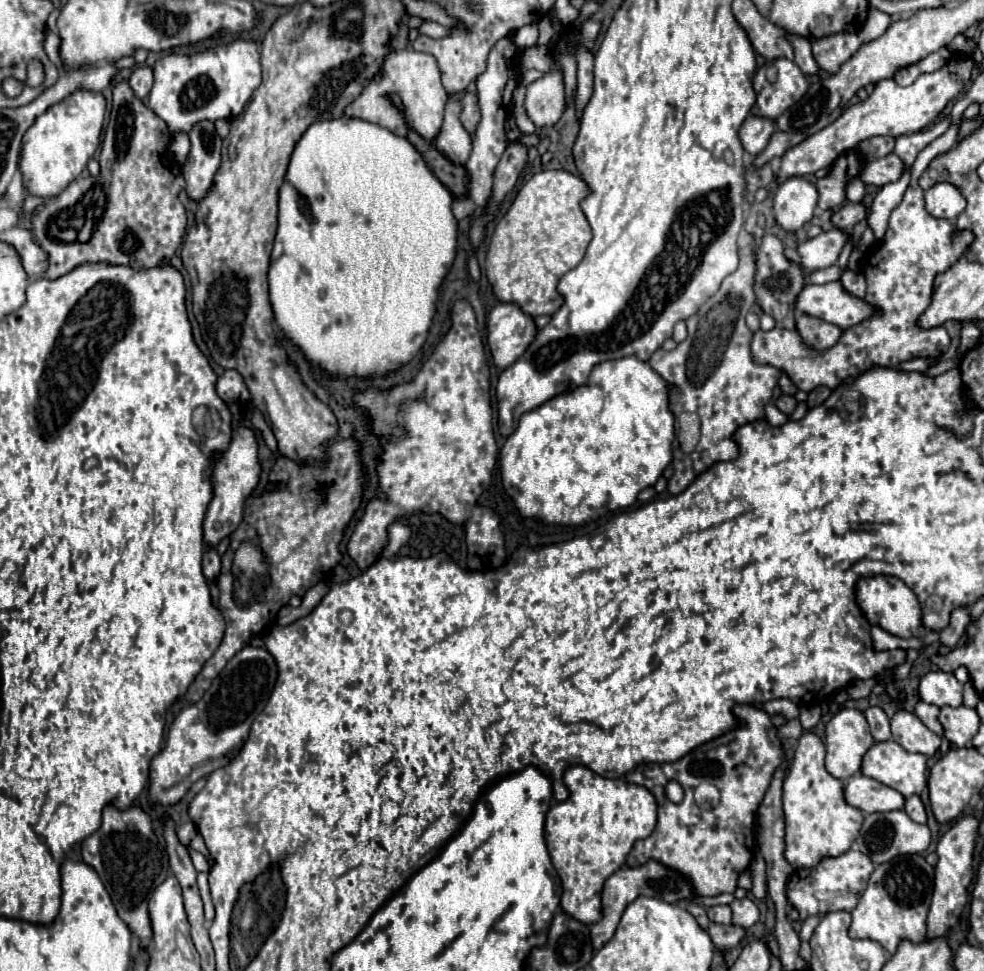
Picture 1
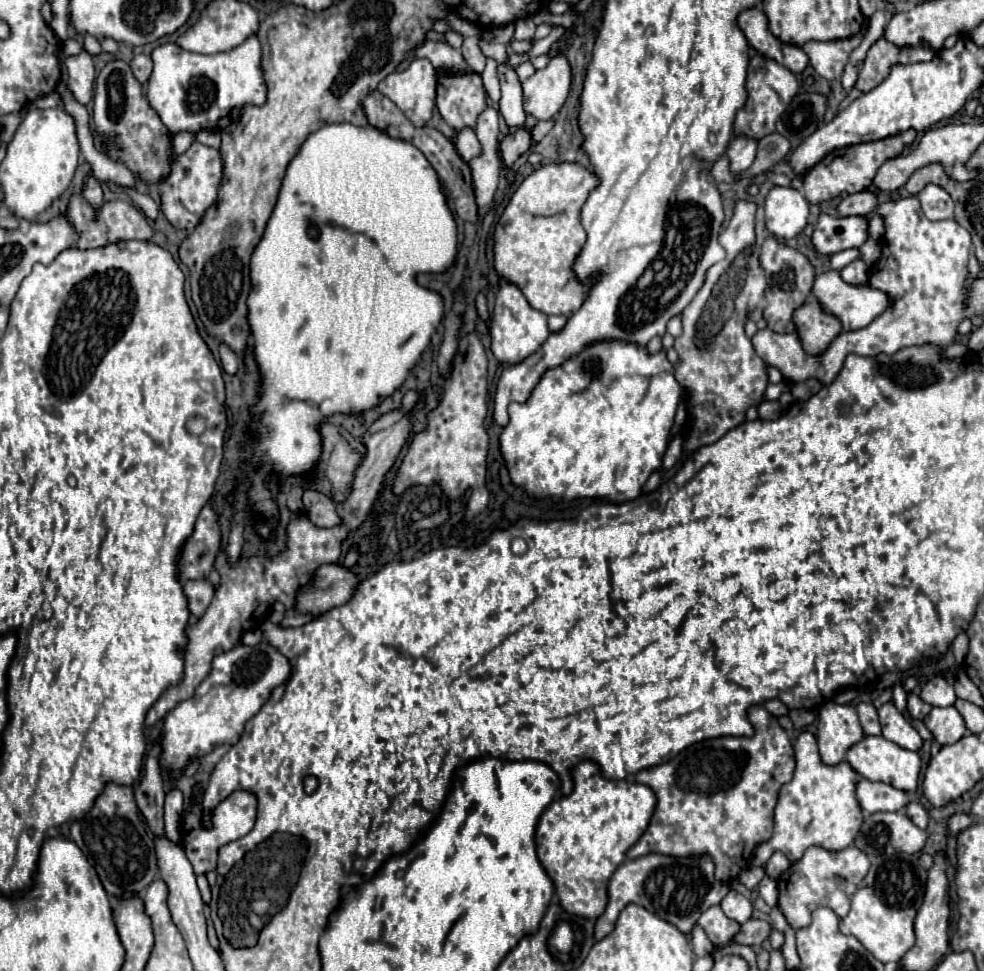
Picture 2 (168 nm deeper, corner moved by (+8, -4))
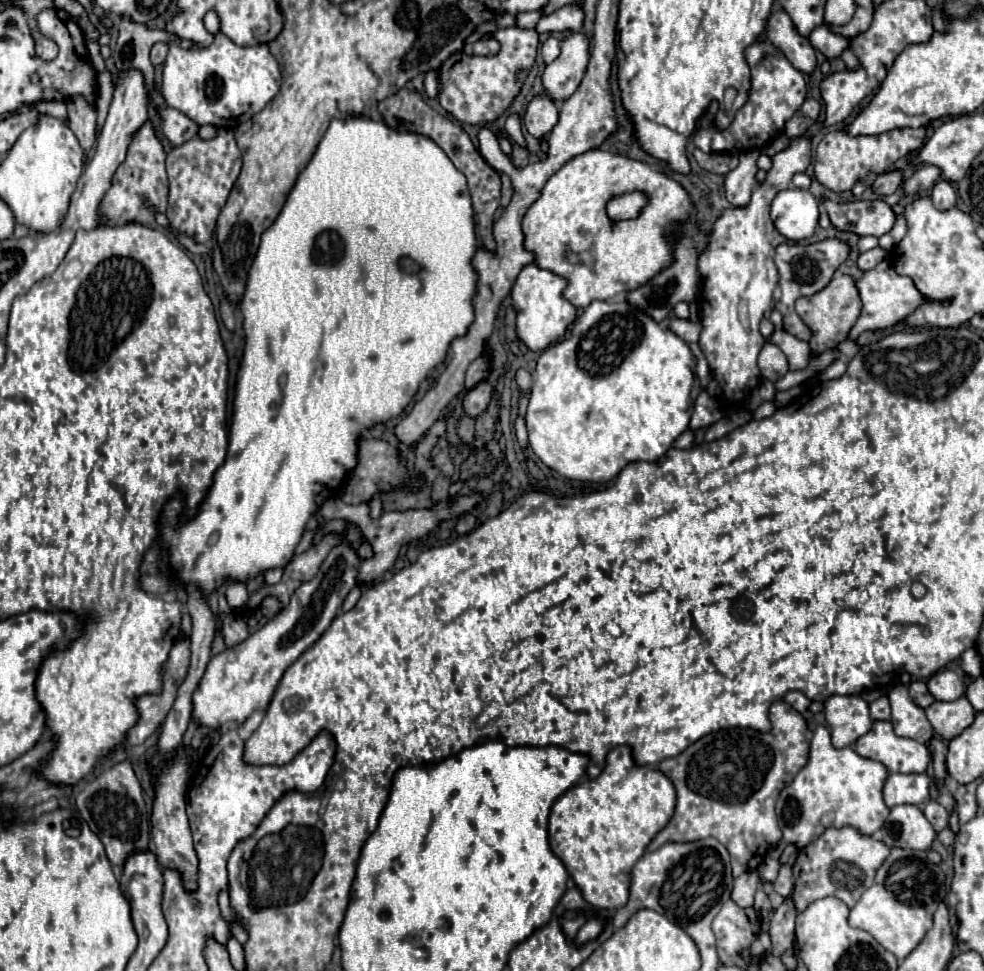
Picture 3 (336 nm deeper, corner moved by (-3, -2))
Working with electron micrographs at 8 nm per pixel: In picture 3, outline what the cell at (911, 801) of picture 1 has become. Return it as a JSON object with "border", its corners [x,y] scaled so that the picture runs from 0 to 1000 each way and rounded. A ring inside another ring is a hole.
{"border":[[[945,823],[945,825],[939,827],[937,835],[939,835],[941,843],[947,848],[947,852],[949,852],[951,856],[957,856],[957,854],[963,850],[963,835],[961,835],[955,827],[951,827],[951,825]]]}

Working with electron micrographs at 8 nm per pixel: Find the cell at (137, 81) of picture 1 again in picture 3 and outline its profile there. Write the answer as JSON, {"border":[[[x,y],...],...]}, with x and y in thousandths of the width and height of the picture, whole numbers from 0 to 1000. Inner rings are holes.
{"border":[[[157,44],[154,53],[152,53],[152,63],[157,67],[165,67],[169,61],[169,55],[171,55],[171,44]]]}

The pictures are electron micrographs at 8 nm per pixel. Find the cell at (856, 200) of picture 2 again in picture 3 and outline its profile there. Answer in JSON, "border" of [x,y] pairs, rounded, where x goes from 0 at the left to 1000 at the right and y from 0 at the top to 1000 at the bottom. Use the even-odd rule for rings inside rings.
{"border":[[[909,174],[909,176],[900,176],[896,180],[890,182],[888,186],[888,197],[892,201],[904,201],[909,199],[917,188],[917,176],[915,174]]]}

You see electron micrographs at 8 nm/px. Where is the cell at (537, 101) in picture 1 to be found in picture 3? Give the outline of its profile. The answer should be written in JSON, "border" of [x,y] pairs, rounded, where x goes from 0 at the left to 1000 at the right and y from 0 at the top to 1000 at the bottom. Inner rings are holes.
{"border":[[[591,32],[579,34],[571,42],[571,55],[567,57],[567,61],[555,67],[555,73],[551,77],[553,94],[563,104],[577,102],[587,92],[596,75],[598,61],[600,61],[600,40]]]}

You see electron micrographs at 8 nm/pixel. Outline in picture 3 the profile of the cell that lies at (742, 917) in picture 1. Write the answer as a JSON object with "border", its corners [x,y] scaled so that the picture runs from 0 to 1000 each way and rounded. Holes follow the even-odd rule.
{"border":[[[758,897],[752,903],[746,905],[746,918],[744,918],[744,926],[752,932],[752,934],[764,934],[766,932],[766,920],[768,913],[772,911],[772,903],[770,897]]]}

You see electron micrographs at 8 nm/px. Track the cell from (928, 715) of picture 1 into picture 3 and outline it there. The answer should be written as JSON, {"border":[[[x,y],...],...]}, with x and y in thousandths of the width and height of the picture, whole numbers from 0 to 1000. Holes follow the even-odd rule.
{"border":[[[929,701],[929,703],[925,703],[923,712],[925,712],[927,722],[929,722],[931,726],[939,728],[939,730],[941,730],[945,724],[949,724],[949,718],[943,714],[943,710],[941,710],[941,703],[939,703],[939,701]]]}

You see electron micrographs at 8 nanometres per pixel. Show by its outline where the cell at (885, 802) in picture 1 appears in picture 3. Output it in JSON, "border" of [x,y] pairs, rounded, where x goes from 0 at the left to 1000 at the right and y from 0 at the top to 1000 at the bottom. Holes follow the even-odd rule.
{"border":[[[904,796],[898,808],[898,827],[902,831],[911,829],[935,829],[945,821],[945,806],[941,796],[929,796],[929,798],[917,798],[917,796]]]}

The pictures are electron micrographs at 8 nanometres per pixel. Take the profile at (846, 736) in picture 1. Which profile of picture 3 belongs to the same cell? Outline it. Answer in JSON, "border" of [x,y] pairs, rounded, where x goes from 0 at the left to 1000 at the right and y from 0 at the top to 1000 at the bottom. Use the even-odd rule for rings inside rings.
{"border":[[[843,716],[837,736],[846,753],[848,769],[862,769],[886,749],[882,724],[872,716]]]}

